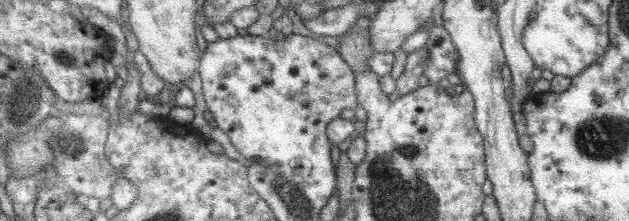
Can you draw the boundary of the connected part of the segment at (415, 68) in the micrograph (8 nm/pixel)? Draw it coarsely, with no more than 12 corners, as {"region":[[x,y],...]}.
{"region":[[443,26],[405,55],[400,97],[436,86],[455,71],[454,44]]}

